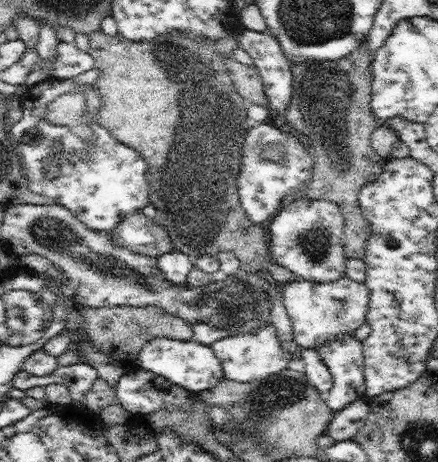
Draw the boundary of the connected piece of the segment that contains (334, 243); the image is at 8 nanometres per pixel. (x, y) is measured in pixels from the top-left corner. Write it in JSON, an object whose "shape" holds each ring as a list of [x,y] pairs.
{"shape":[[[289,199],[267,223],[270,257],[306,281],[328,283],[346,276],[345,219],[337,205],[324,199]]]}

